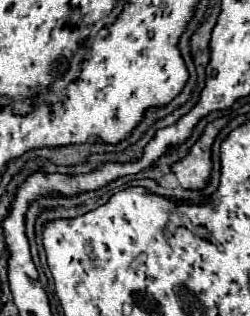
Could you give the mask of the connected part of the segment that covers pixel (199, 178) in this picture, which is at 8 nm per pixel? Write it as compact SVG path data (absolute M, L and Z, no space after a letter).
M219 119L207 123L199 141L187 151L187 155L171 165L171 171L177 175L183 189L203 189L211 173L211 145L219 133Z

